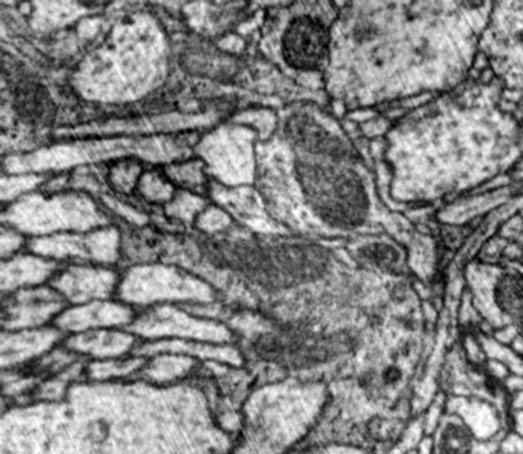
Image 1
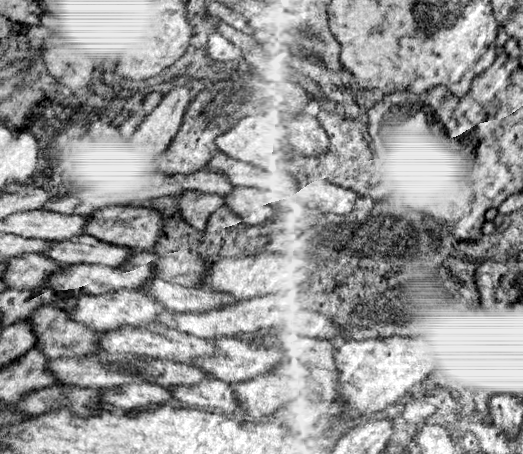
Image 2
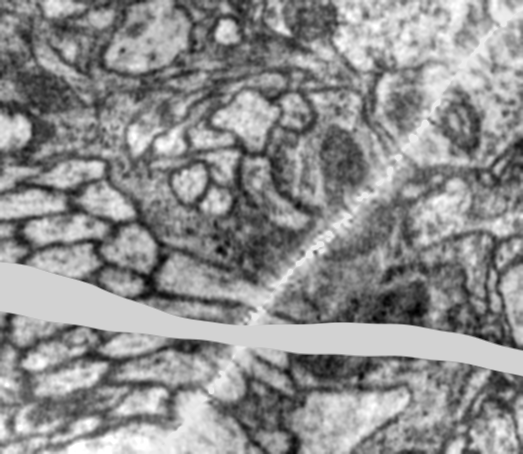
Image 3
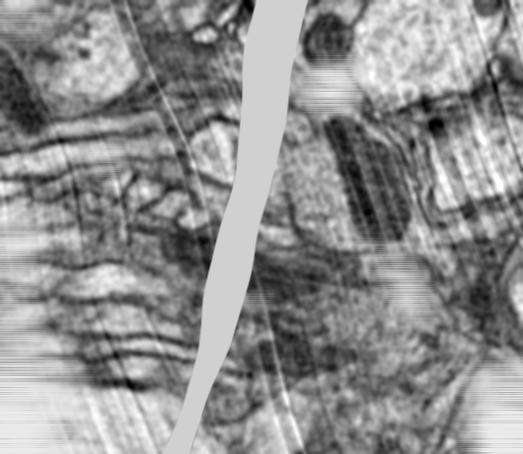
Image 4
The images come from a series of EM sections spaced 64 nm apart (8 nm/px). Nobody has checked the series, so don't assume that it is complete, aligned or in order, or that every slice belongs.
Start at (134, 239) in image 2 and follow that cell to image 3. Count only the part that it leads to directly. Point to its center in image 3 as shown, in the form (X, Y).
(100, 198)

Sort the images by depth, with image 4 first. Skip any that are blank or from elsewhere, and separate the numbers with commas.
4, 1, 3, 2

